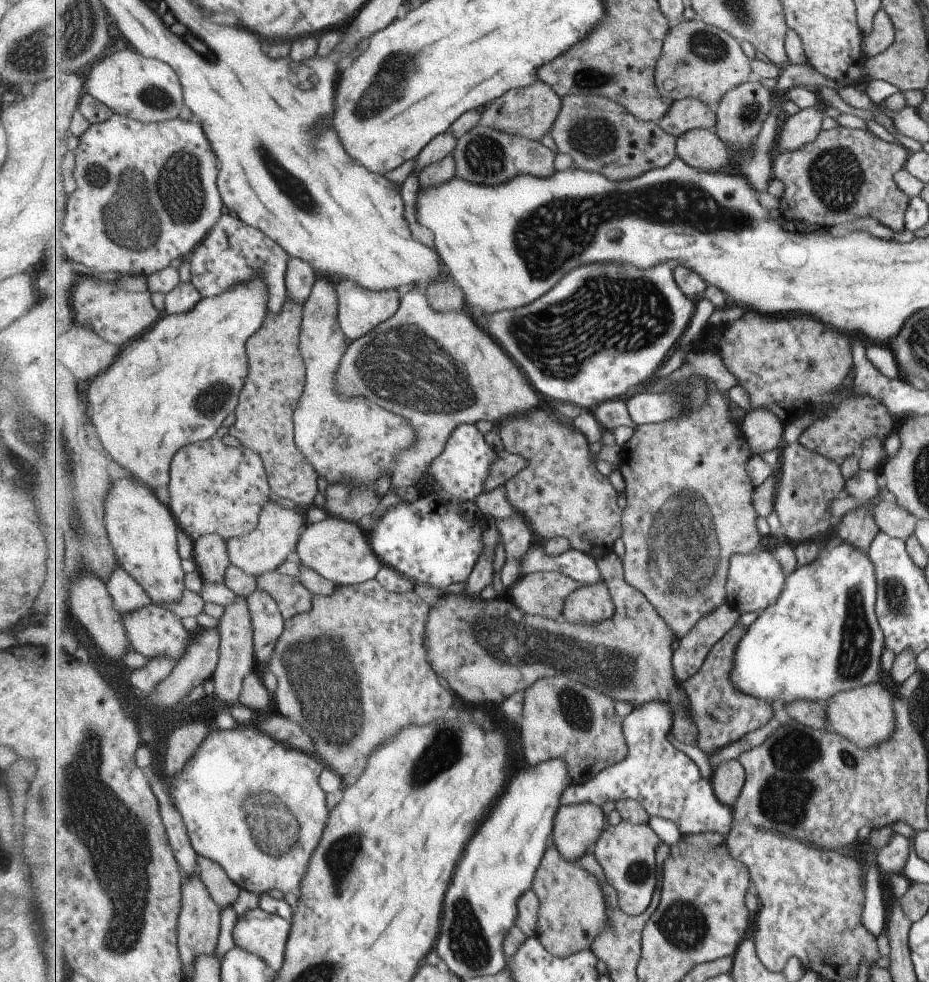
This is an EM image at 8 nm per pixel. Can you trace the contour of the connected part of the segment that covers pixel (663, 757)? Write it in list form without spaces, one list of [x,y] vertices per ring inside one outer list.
[[[652,702],[635,708],[624,719],[625,736],[629,742],[629,756],[615,766],[609,766],[600,775],[585,784],[571,784],[561,796],[561,806],[572,804],[595,804],[605,806],[607,802],[621,799],[637,800],[643,804],[650,816],[674,822],[680,834],[721,832],[727,837],[732,832],[733,809],[720,802],[712,782],[705,780],[697,764],[669,738],[673,728],[673,708],[665,702]]]

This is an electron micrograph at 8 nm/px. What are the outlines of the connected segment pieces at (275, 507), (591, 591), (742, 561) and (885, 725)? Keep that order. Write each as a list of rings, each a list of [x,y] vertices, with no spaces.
[[[269,501],[261,512],[260,524],[247,536],[239,536],[228,541],[228,554],[231,565],[241,569],[247,575],[258,577],[261,574],[275,572],[278,566],[287,561],[291,552],[296,552],[301,538],[305,516],[297,508],[283,508],[277,502]]]
[[[603,582],[593,586],[582,586],[572,596],[569,596],[564,606],[562,619],[575,624],[597,626],[616,615],[616,604],[612,593]]]
[[[759,550],[751,554],[733,556],[728,577],[728,598],[726,603],[741,615],[754,612],[763,613],[771,604],[777,603],[788,583],[788,575],[779,561],[773,558],[769,550]]]
[[[867,684],[863,688],[840,692],[827,703],[825,716],[827,716],[828,730],[851,741],[857,748],[877,747],[891,740],[895,733],[892,698],[886,687],[880,684]]]

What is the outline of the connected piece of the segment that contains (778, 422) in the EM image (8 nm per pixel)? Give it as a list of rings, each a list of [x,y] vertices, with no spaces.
[[[769,410],[747,412],[741,428],[753,450],[753,455],[761,455],[784,445],[785,424],[786,422],[777,414]]]

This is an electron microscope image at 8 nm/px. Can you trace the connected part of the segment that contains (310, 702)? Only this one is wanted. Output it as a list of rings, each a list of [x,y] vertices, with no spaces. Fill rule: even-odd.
[[[372,579],[354,586],[337,586],[331,596],[314,595],[311,612],[307,612],[307,615],[297,614],[294,618],[286,620],[285,631],[279,638],[273,656],[271,656],[270,671],[279,680],[279,689],[275,692],[273,698],[280,715],[297,720],[311,734],[311,738],[317,746],[316,755],[321,756],[326,765],[331,766],[333,770],[337,770],[339,776],[343,776],[343,780],[347,782],[345,788],[351,786],[351,784],[356,784],[353,780],[360,779],[361,774],[368,767],[368,761],[371,759],[373,752],[376,752],[376,749],[384,744],[385,740],[389,740],[389,736],[396,736],[403,728],[408,728],[413,724],[430,724],[431,722],[437,722],[437,720],[445,720],[452,715],[455,693],[449,692],[447,688],[443,688],[439,684],[440,676],[437,676],[435,670],[431,668],[429,658],[427,658],[427,650],[425,650],[425,632],[428,627],[429,612],[429,606],[417,595],[414,589],[394,593],[385,590],[379,582]]]

